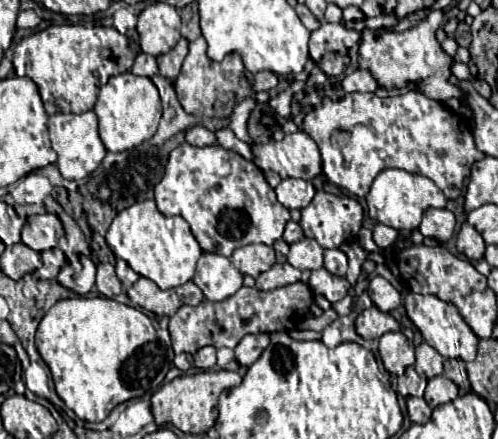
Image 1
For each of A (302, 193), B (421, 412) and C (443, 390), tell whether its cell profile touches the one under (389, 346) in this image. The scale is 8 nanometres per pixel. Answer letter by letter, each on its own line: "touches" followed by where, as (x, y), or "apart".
A: apart
B: apart
C: apart

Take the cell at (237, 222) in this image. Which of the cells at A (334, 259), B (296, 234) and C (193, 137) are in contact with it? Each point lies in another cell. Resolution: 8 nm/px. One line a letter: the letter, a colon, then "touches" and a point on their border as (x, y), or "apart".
A: apart
B: touches (284, 227)
C: touches (200, 146)

